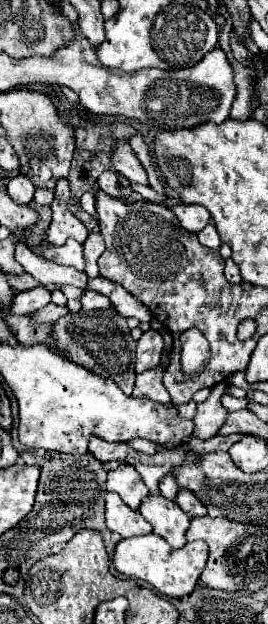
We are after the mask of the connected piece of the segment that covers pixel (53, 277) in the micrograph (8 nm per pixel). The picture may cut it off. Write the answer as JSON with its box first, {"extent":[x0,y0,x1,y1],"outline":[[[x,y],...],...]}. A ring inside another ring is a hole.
{"extent":[16,242,88,290],"outline":[[[24,242],[16,244],[16,260],[42,286],[48,286],[48,284],[56,284],[56,286],[72,284],[72,286],[82,288],[82,290],[86,290],[86,286],[88,286],[88,276],[84,272],[78,272],[78,270],[70,268],[70,266],[60,266],[60,264],[48,262],[44,258],[36,256]]]}

